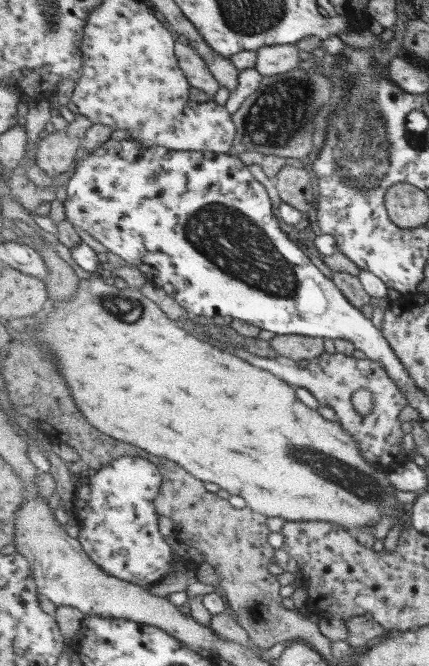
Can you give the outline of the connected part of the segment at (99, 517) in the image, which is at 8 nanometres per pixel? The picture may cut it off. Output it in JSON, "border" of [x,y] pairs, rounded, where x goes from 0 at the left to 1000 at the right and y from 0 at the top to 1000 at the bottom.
{"border":[[[324,685],[280,686],[184,725],[170,767],[186,788],[179,808],[203,832],[259,865],[352,880],[394,862],[413,832],[371,799],[361,749],[375,728],[380,712],[371,701]]]}

